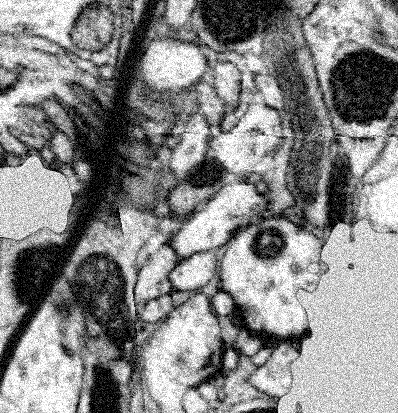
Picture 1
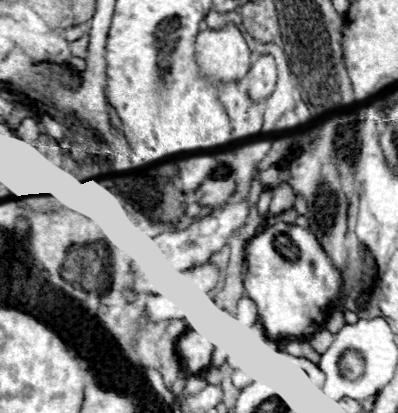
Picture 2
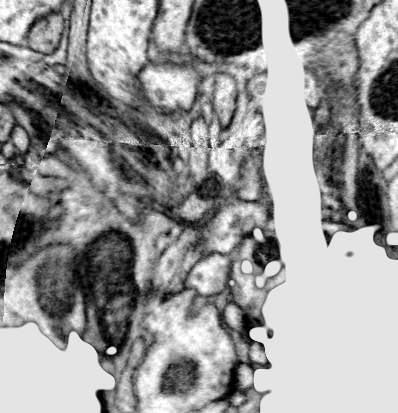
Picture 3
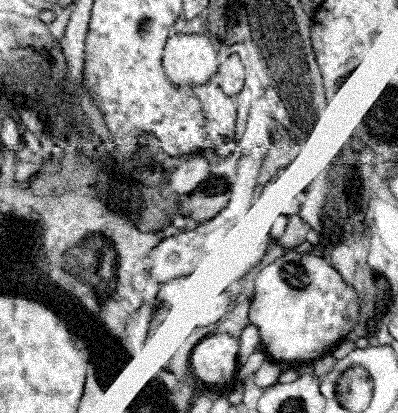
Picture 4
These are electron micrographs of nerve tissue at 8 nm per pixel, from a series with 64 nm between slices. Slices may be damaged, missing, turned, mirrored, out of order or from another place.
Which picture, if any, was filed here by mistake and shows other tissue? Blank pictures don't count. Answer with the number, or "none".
none

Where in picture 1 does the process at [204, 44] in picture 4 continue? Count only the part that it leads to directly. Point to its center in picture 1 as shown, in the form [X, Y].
[171, 65]

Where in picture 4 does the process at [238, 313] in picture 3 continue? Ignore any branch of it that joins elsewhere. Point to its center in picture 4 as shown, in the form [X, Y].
[250, 335]

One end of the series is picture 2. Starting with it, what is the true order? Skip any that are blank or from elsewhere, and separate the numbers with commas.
2, 4, 1, 3

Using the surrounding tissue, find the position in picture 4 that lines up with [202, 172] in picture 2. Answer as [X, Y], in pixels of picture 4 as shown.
[193, 185]

